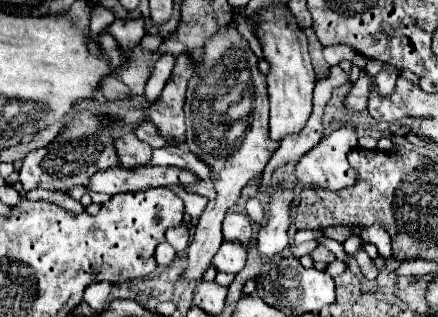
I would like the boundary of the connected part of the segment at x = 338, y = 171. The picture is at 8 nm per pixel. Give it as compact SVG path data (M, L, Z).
M339 128L331 132L327 138L323 138L313 150L309 150L295 168L297 182L303 188L325 188L325 190L341 190L351 186L357 180L357 172L349 166L347 154L357 146L357 138L353 128Z

